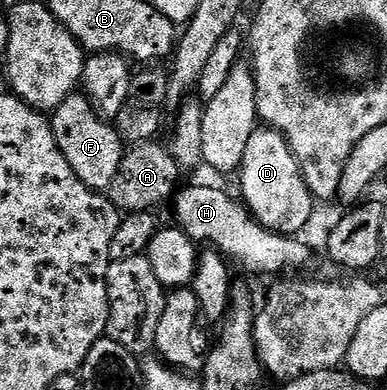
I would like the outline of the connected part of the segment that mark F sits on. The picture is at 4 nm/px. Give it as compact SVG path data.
M73 93L57 105L55 111L50 112L51 132L57 141L57 149L65 157L69 169L77 173L77 177L90 191L100 193L110 192L113 185L113 177L117 177L117 169L121 166L121 161L125 154L125 140L118 130L108 120L103 119L91 108L91 102L87 100L86 95L82 93Z

